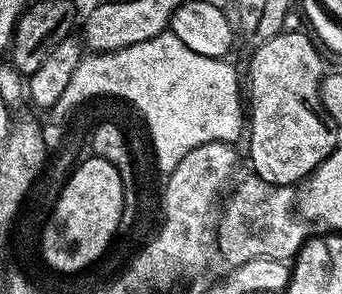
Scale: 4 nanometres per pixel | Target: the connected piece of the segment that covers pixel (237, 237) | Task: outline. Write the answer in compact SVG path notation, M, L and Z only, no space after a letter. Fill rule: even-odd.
M247 174L242 181L234 188L234 193L231 194L224 208L222 221L226 223L226 234L230 234L230 238L234 238L234 242L238 242L238 246L242 246L242 236L248 238L248 244L240 250L234 250L236 256L232 258L230 268L238 268L244 262L255 260L256 258L272 258L273 260L284 260L287 262L293 261L298 255L298 251L302 249L302 245L308 239L306 227L307 221L296 211L296 192L293 187L283 186L281 184L269 184L264 182L258 176Z

